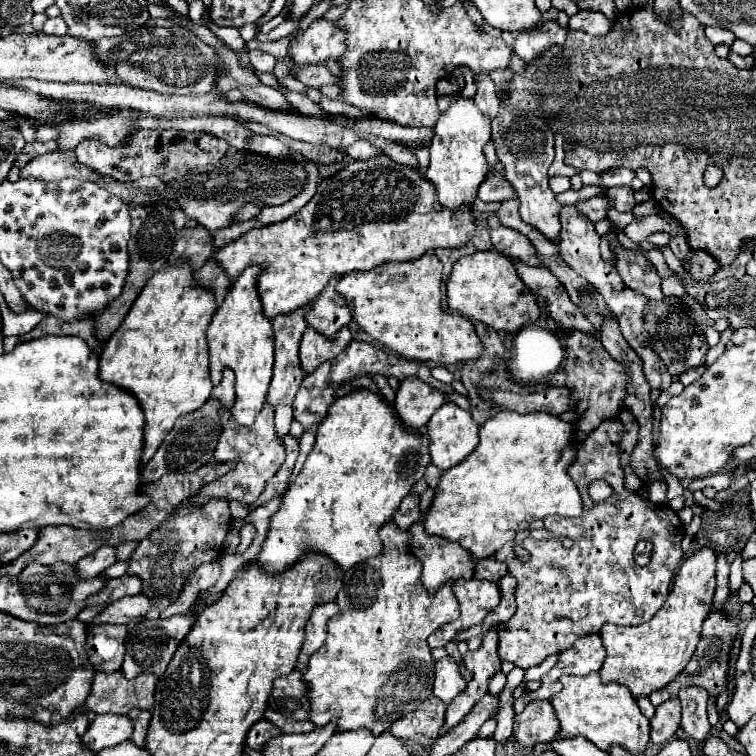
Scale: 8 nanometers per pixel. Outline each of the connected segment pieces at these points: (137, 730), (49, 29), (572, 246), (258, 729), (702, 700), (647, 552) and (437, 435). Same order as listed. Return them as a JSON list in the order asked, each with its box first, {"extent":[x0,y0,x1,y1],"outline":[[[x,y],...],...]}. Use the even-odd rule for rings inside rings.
[{"extent":[127,711,151,747],"outline":[[[129,711],[127,713],[133,721],[133,733],[129,737],[129,741],[133,741],[137,747],[145,745],[145,735],[147,735],[147,727],[151,721],[151,713],[149,711]]]},{"extent":[43,17,67,35],"outline":[[[55,17],[55,19],[47,19],[43,33],[47,35],[67,35],[67,25],[63,21],[63,17]]]},{"extent":[557,205,671,389],"outline":[[[565,205],[561,211],[561,243],[557,245],[559,253],[563,257],[563,261],[577,273],[581,275],[589,285],[593,285],[605,299],[605,303],[611,307],[611,311],[615,313],[621,333],[627,339],[629,347],[641,357],[643,361],[643,371],[645,377],[649,381],[649,385],[667,389],[671,385],[671,375],[665,367],[665,363],[661,361],[661,357],[653,351],[651,347],[651,339],[647,329],[643,327],[643,317],[645,317],[645,305],[647,305],[647,297],[633,293],[629,287],[625,287],[625,283],[619,279],[619,273],[615,271],[613,263],[607,263],[601,259],[599,255],[599,235],[595,233],[595,227],[589,219],[583,219],[583,215],[579,215],[579,211],[575,211],[575,205]]]},{"extent":[245,719,281,751],"outline":[[[261,719],[261,721],[257,721],[257,723],[249,729],[247,739],[245,739],[245,745],[251,747],[251,749],[255,749],[255,751],[261,751],[263,741],[269,741],[269,739],[273,739],[273,737],[277,737],[277,735],[281,735],[279,727],[275,727],[273,723]]]},{"extent":[679,687,711,741],"outline":[[[687,687],[679,691],[679,701],[683,707],[681,729],[695,741],[705,741],[711,729],[707,721],[707,699],[709,695],[701,687]]]},{"extent":[635,541,651,565],"outline":[[[639,541],[639,545],[635,547],[635,563],[637,565],[647,565],[647,561],[651,561],[651,543],[647,541]]]},{"extent":[427,403,479,471],"outline":[[[443,403],[443,407],[439,407],[439,411],[435,411],[435,415],[427,423],[427,435],[431,441],[429,445],[431,463],[435,463],[435,467],[439,467],[441,471],[459,465],[469,453],[473,453],[475,445],[479,443],[477,433],[479,433],[479,425],[473,421],[469,411],[459,409],[455,403]]]}]

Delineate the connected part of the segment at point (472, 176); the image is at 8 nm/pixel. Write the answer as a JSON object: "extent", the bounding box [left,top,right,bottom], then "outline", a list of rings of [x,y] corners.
{"extent":[425,99,491,209],"outline":[[[457,99],[437,121],[435,135],[431,139],[431,165],[425,173],[427,181],[435,185],[437,199],[449,209],[461,205],[473,207],[479,185],[487,175],[487,161],[483,155],[483,145],[491,139],[491,121],[477,111],[473,99]]]}

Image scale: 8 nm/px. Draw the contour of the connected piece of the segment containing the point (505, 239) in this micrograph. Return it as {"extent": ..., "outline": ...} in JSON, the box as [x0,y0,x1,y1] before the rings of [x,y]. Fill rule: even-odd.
{"extent":[487,213,539,267],"outline":[[[489,213],[487,215],[487,225],[491,229],[491,241],[493,241],[493,247],[503,253],[503,255],[509,255],[509,257],[517,257],[517,259],[523,259],[523,263],[531,263],[531,267],[539,267],[539,259],[535,255],[535,249],[533,245],[527,241],[525,235],[517,233],[517,231],[511,231],[509,227],[501,225],[499,219],[497,219],[497,213]]]}

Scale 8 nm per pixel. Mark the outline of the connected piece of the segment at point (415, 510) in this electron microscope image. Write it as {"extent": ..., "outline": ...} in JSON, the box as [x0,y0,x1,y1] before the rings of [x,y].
{"extent":[393,495,421,531],"outline":[[[407,495],[401,501],[401,507],[397,509],[397,513],[393,515],[393,521],[397,527],[401,527],[403,531],[409,529],[411,523],[421,519],[421,511],[419,511],[419,495]]]}

